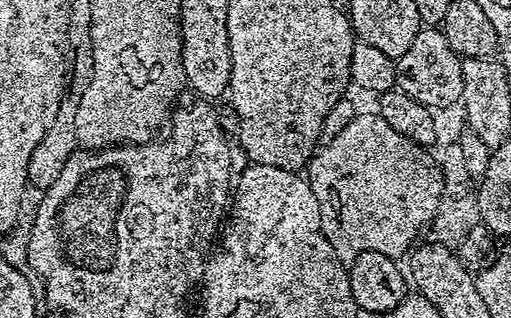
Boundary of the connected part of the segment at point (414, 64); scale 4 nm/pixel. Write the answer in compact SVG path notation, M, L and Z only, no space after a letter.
M421 27L414 42L410 45L410 50L406 50L406 54L402 54L395 63L395 87L408 94L414 102L435 110L463 101L462 58L450 46L450 42L446 42L443 31L439 27Z

